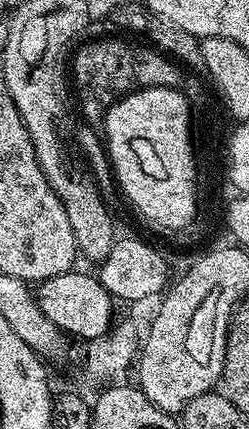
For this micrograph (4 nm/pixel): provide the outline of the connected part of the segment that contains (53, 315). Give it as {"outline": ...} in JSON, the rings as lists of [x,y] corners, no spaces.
{"outline":[[[64,271],[50,279],[40,280],[36,288],[37,304],[43,313],[47,313],[47,321],[54,323],[66,336],[73,335],[80,341],[98,339],[108,335],[114,322],[113,305],[115,299],[104,288],[96,274],[86,271]]]}

